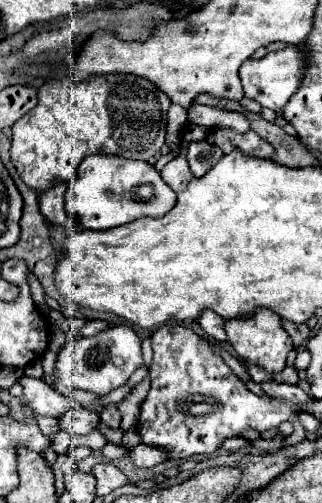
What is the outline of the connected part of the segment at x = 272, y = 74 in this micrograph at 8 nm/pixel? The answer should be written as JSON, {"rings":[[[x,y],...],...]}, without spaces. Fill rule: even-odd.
{"rings":[[[302,44],[298,46],[288,46],[280,52],[270,52],[266,54],[262,60],[254,60],[248,58],[242,66],[240,66],[240,80],[242,80],[242,88],[246,98],[256,100],[258,104],[262,104],[264,108],[270,108],[274,112],[278,112],[288,96],[292,96],[302,80]]]}

